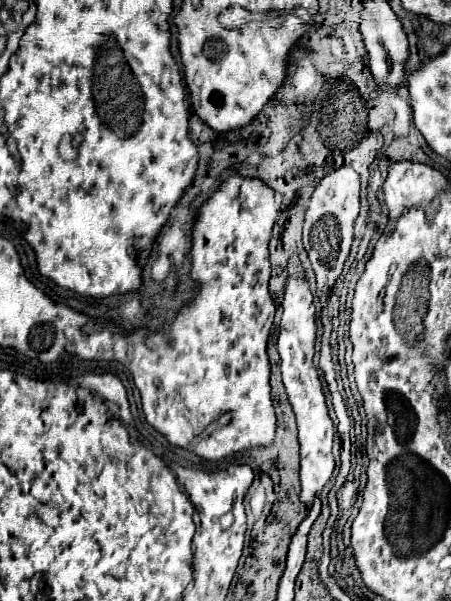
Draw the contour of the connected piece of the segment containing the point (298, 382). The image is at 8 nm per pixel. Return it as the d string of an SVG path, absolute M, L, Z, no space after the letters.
M294 257L290 263L290 277L288 277L286 293L282 301L284 315L280 321L280 335L276 341L276 349L280 353L282 383L298 423L298 443L300 443L300 495L298 497L300 497L300 503L304 503L306 507L314 503L314 499L322 493L324 485L328 483L334 471L334 457L332 457L334 423L328 417L322 385L312 363L314 347L316 347L316 317L314 317L312 299L314 295L306 283L304 273L300 271L298 259Z

